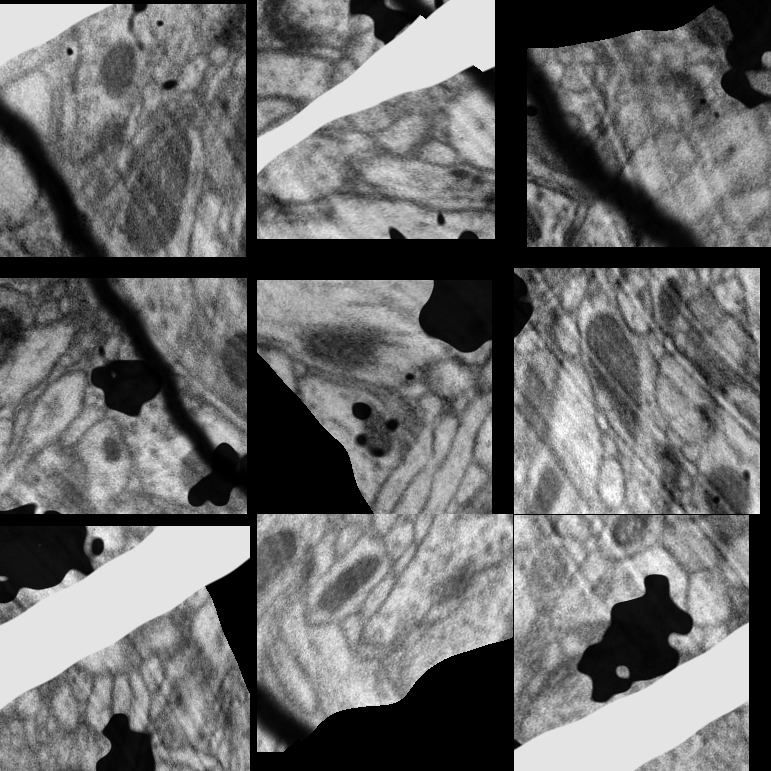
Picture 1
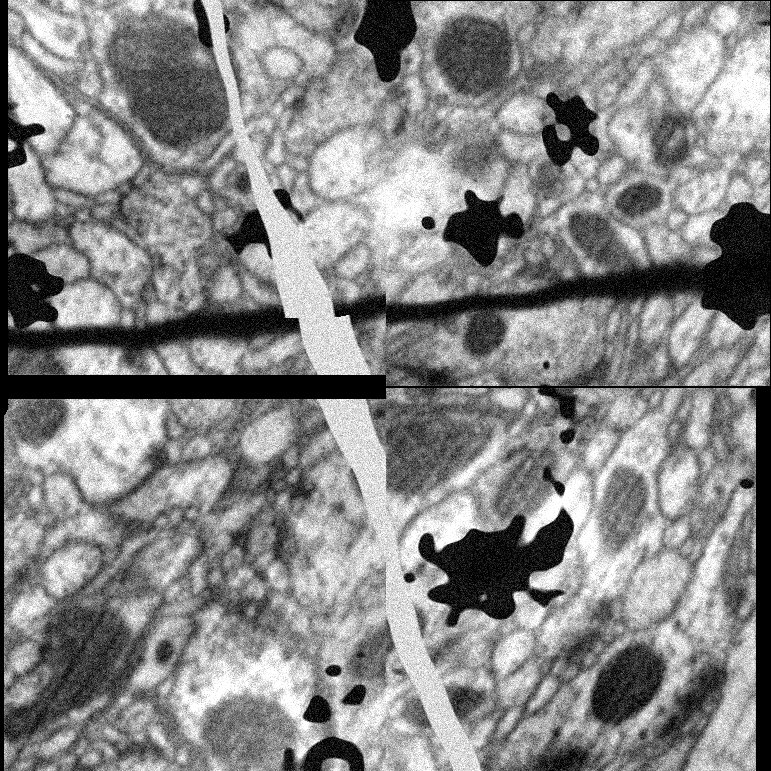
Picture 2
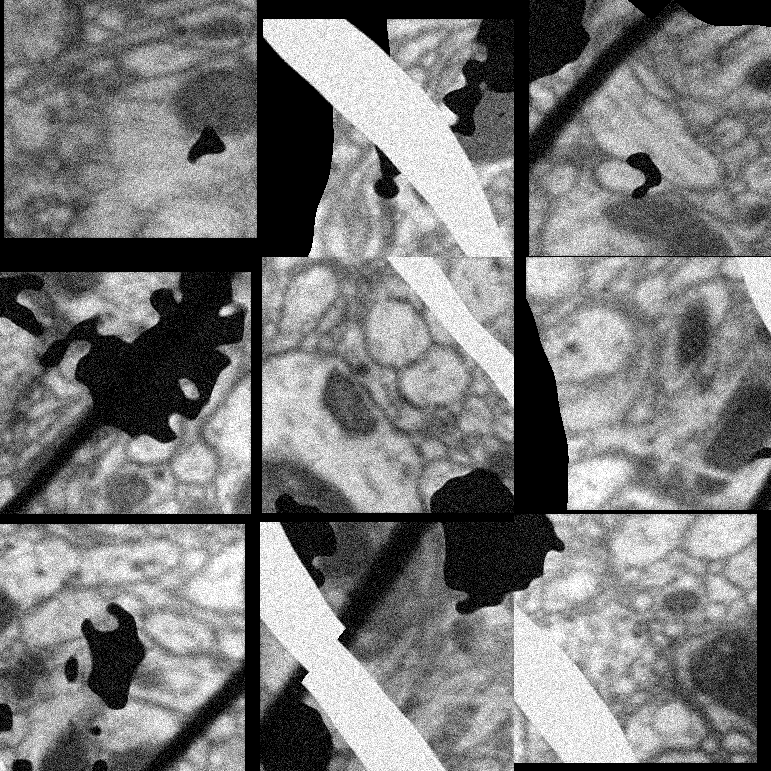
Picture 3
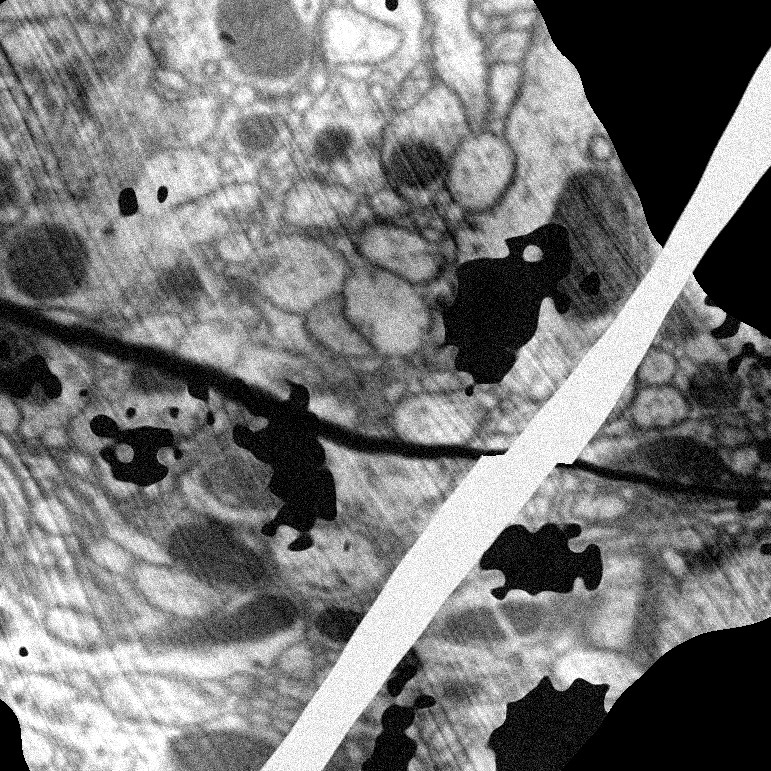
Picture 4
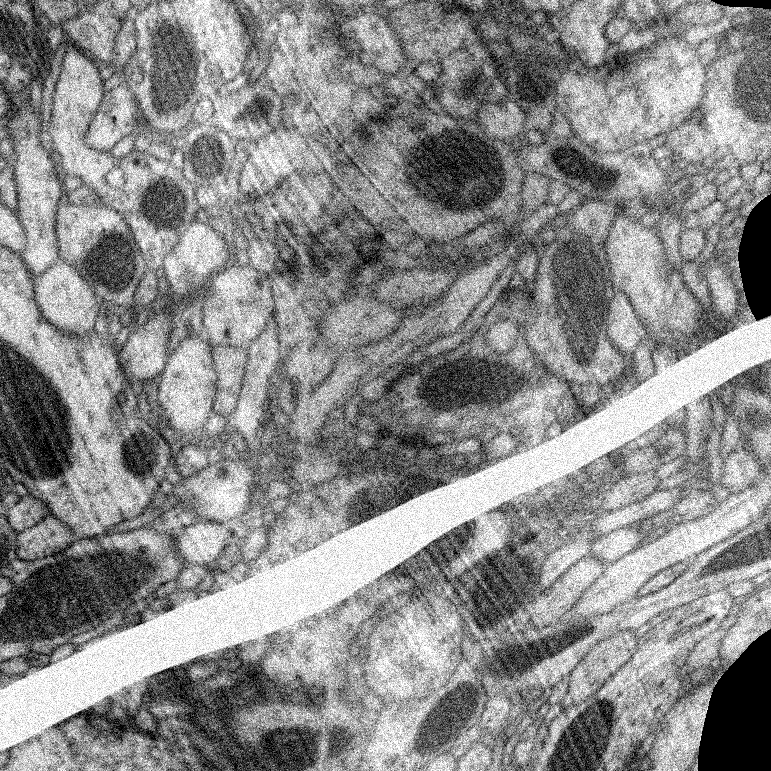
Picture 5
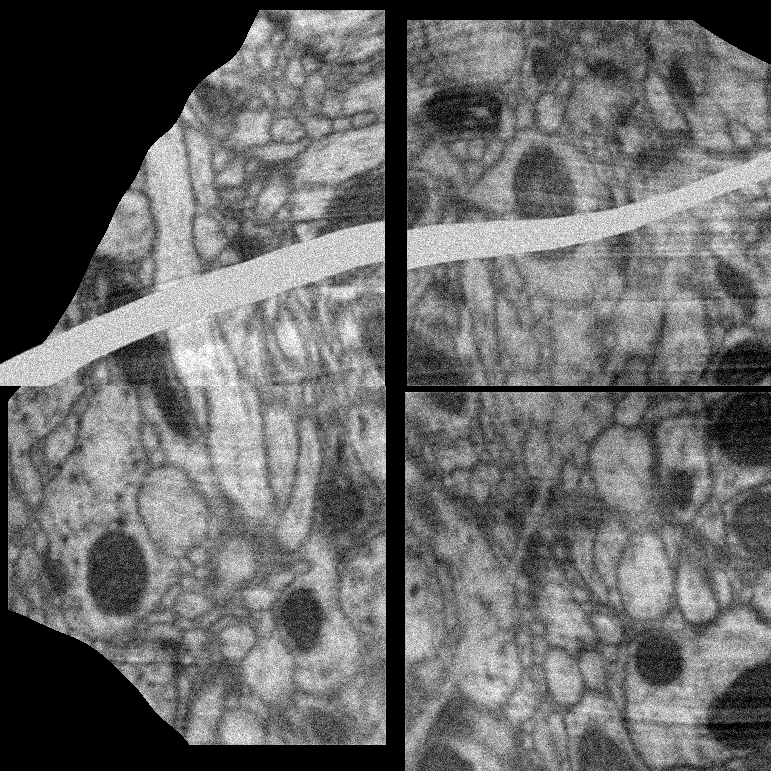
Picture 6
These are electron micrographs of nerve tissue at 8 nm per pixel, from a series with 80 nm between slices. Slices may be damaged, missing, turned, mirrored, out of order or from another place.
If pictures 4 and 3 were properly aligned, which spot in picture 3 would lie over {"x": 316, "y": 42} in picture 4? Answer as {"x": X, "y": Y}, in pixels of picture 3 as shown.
{"x": 690, "y": 696}

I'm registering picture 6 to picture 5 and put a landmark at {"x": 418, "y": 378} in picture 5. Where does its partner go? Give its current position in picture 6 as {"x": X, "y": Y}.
{"x": 471, "y": 402}

